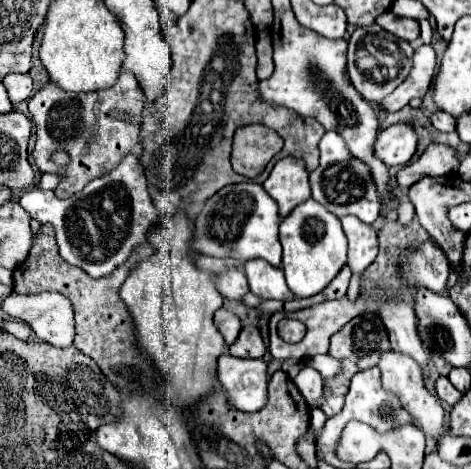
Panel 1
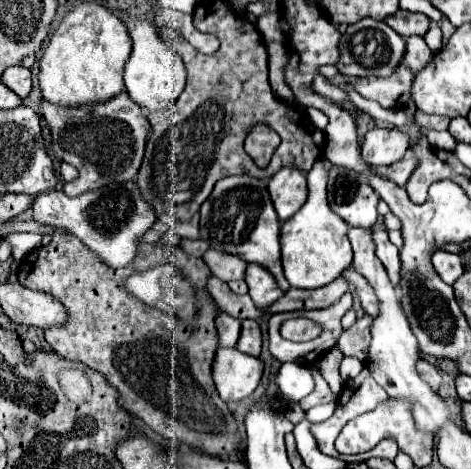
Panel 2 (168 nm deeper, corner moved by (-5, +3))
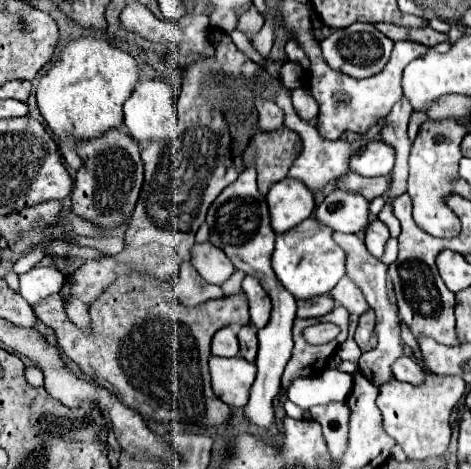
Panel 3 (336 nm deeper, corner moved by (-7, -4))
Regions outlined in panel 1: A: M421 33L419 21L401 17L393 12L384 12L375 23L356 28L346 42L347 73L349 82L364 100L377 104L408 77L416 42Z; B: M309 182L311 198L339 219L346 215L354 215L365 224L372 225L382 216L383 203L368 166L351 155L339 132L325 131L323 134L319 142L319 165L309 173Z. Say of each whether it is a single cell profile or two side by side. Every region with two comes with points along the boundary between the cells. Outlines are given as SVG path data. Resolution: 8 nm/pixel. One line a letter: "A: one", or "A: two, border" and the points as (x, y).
A: two, border (374, 23), (377, 23), (393, 35), (406, 39), (413, 44)
B: one

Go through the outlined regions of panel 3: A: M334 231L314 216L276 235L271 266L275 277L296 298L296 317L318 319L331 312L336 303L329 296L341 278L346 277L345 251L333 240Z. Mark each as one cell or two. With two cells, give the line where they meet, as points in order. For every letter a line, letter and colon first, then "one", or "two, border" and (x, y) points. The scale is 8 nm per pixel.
A: two, border (327, 295), (311, 298), (296, 299)

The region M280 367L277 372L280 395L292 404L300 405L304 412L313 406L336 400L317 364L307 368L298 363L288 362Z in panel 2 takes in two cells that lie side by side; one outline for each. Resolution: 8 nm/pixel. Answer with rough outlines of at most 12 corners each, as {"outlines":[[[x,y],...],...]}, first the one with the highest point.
{"outlines":[[[283,363],[280,395],[298,404],[314,389],[310,368]],[[317,364],[310,366],[314,389],[298,403],[304,412],[336,400]]]}

